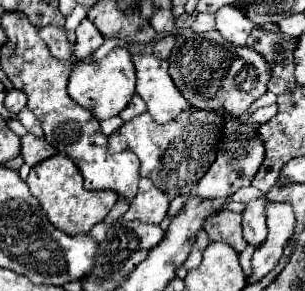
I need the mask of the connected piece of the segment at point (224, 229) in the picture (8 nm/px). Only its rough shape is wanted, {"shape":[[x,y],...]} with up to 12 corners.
{"shape":[[221,209],[205,219],[211,241],[225,241],[237,253],[247,245],[241,215]]}

